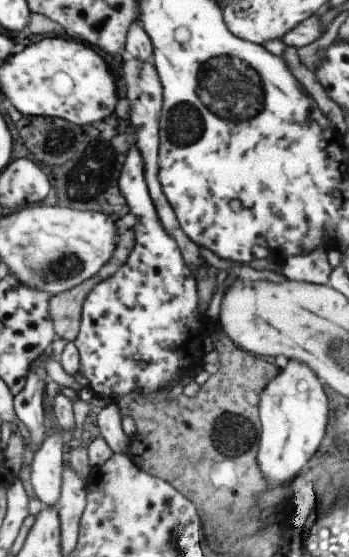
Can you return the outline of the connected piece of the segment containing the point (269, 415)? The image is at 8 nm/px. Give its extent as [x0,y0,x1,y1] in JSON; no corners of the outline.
[256,359,329,486]

